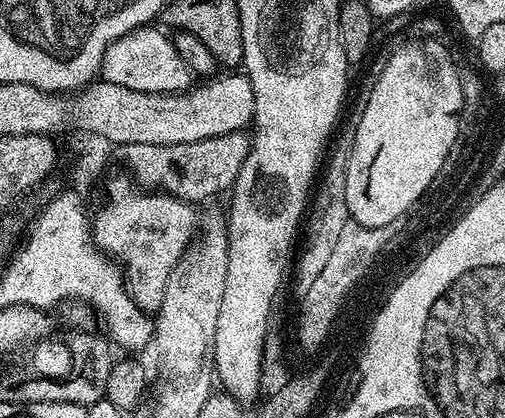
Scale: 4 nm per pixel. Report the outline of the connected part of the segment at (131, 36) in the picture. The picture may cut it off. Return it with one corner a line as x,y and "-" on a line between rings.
142,27
132,29
127,35
115,39
111,47
103,55
100,76
106,81
115,83
119,87
131,87
131,91
143,91
144,93
184,93
194,84
195,76
187,63
180,58
179,51
173,45
168,32
153,29
157,27

